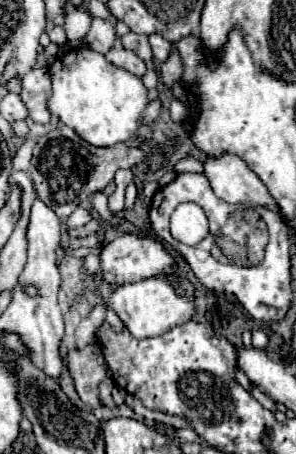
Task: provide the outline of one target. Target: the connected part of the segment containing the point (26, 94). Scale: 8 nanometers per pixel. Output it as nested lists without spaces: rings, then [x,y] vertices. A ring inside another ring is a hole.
[[[35,68],[23,78],[23,88],[21,88],[21,98],[29,108],[29,116],[39,122],[47,124],[51,114],[47,106],[47,98],[51,96],[51,78],[47,68]]]

